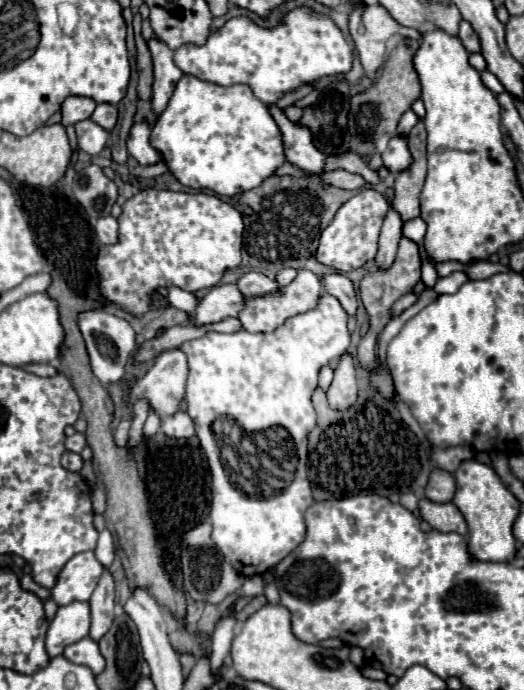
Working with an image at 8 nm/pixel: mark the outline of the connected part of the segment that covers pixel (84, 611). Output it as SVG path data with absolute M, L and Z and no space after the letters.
M72 602L72 604L60 606L46 632L48 654L52 658L60 656L68 644L88 636L88 630L90 630L90 604L88 602Z

